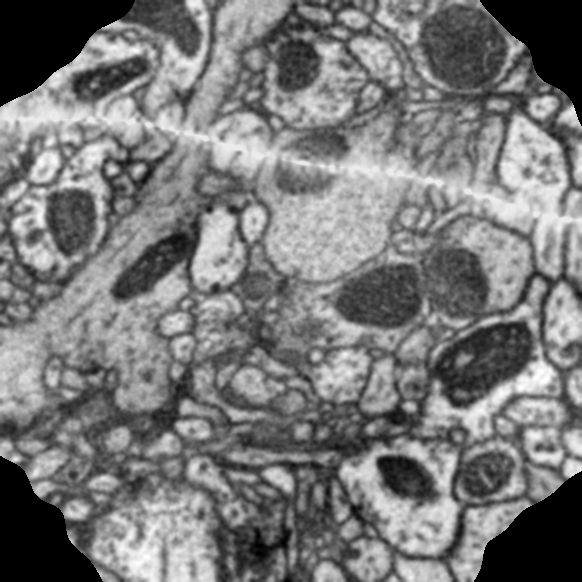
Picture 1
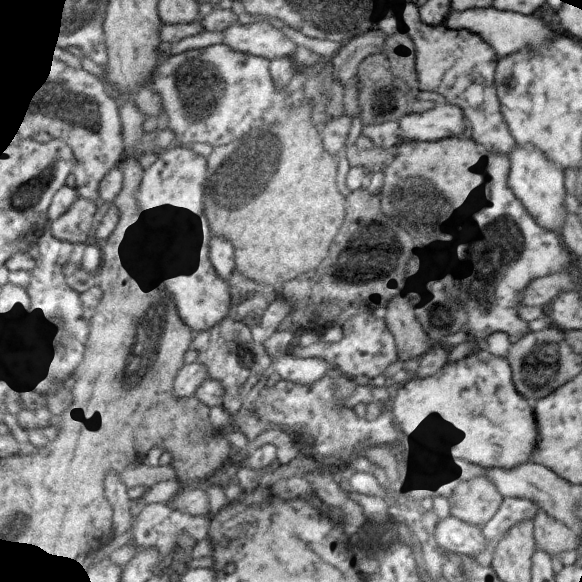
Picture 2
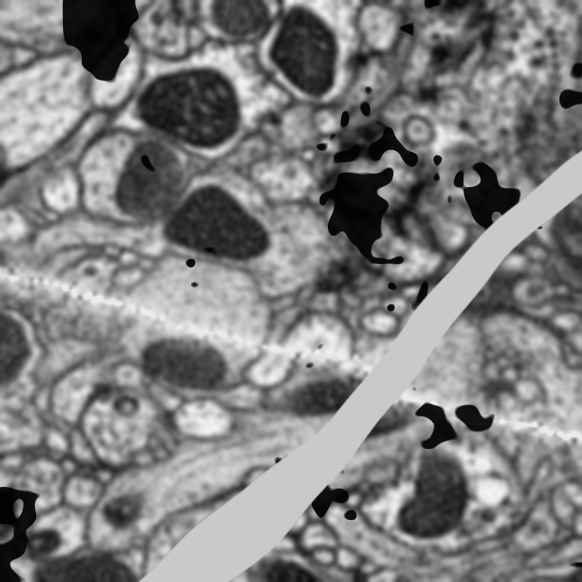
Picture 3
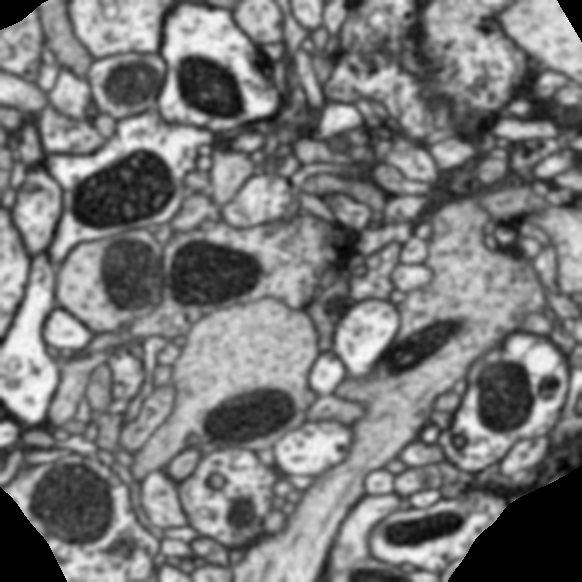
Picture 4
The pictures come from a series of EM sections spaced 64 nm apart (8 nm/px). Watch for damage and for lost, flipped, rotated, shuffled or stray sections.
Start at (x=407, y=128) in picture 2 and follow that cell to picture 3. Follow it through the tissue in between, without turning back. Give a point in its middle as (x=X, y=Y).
(x=60, y=188)

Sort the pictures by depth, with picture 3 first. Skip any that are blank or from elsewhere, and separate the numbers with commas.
3, 4, 1, 2

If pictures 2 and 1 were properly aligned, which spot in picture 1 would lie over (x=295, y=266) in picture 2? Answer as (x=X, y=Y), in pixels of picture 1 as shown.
(x=314, y=272)

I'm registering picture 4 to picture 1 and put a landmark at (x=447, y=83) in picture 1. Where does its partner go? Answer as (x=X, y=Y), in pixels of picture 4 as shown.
(x=98, y=471)

